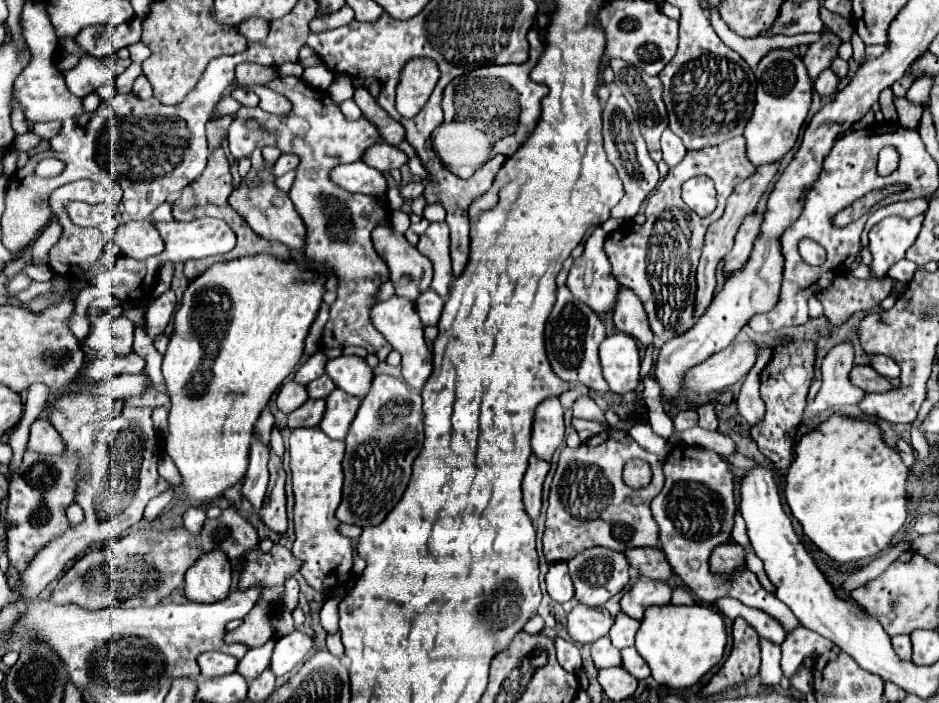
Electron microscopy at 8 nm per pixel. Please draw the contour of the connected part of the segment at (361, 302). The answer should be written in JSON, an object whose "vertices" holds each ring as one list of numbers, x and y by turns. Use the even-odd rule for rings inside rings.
{"vertices":[[275,77,267,83,267,87,279,93,283,91,283,95,287,95,287,99,293,103,293,111,289,117,279,117,265,113,259,107,239,107,227,133,231,155,241,159,251,155,251,143,271,143,281,153,295,153,299,157,289,199,307,227,305,257,329,267,337,275,337,299,329,307,329,329,325,325,321,343,325,349,359,345,369,353,375,353,379,361,385,361,393,347,373,327,369,313,377,305,379,287,389,281,389,267,375,251,371,231,377,225,389,225,389,209,385,209,385,203,373,195,351,193,331,181,331,171,335,165,361,159,367,147,381,141,381,135,365,117,347,121,327,91,309,87,301,77],[247,117,257,117,267,133,245,129]]}

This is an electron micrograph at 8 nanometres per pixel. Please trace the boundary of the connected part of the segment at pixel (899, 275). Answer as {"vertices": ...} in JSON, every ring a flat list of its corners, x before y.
{"vertices":[[901,259,899,263,895,263,891,269,889,269,889,277,897,279,897,281,903,281,903,283,909,283,913,279,913,273,919,269,917,263,911,263,907,259]]}

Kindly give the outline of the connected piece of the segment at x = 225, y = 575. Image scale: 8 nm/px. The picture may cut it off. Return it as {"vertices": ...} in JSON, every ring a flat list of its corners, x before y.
{"vertices":[[221,549,201,555,185,577,185,597,193,603,217,603,233,585,233,567]]}

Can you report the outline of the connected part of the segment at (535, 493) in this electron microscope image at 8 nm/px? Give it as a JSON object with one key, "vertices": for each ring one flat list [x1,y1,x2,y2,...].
{"vertices":[[531,455,529,457,529,467,523,477,523,501,525,509,531,519,537,519,539,509,541,509,541,489,543,489,543,479,549,471,549,461]]}

